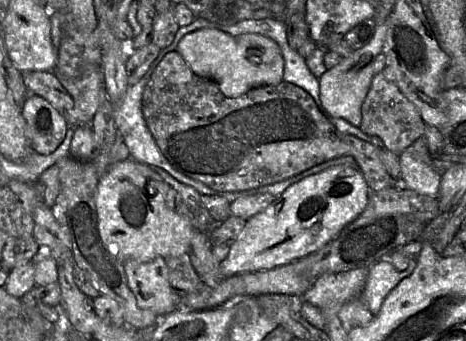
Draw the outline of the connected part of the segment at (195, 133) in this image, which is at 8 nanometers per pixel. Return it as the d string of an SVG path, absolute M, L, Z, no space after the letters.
M176 51L165 55L146 84L142 114L158 148L170 165L183 175L220 192L239 192L272 185L334 158L351 156L371 192L393 185L378 149L362 139L340 132L304 89L285 81L253 88L237 98L226 97L218 84L191 71Z

